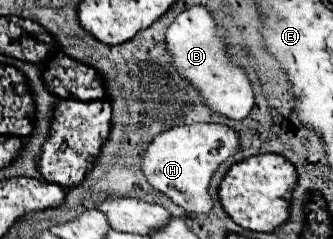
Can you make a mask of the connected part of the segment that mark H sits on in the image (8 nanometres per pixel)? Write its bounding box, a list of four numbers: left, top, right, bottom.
[141,123,239,213]

